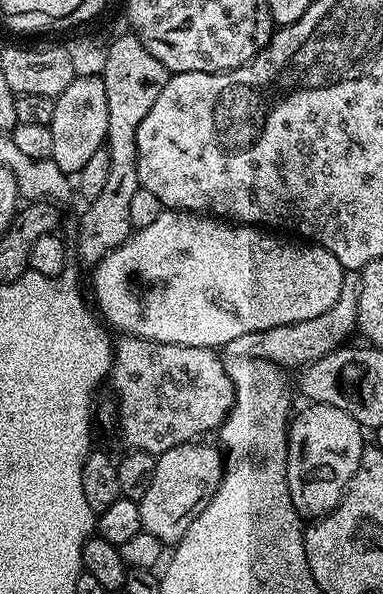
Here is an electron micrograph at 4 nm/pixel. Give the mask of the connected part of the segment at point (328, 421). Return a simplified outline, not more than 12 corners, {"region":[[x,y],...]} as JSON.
{"region":[[308,404],[288,427],[301,519],[340,503],[366,439],[342,408]]}

